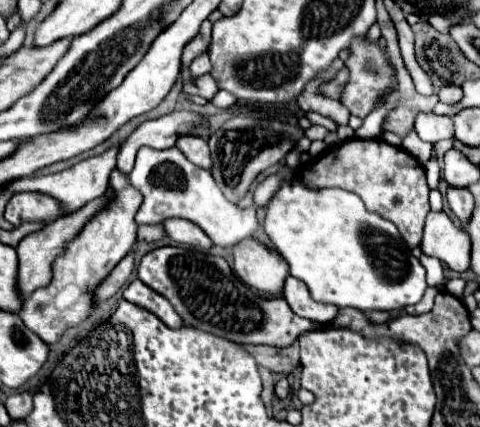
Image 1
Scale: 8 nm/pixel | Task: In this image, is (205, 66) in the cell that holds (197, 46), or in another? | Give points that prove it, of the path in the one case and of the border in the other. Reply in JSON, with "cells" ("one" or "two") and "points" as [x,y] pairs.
{"cells":"two","points":[[189,67],[191,65],[191,62],[194,61],[196,57],[199,57],[201,54],[208,53]]}

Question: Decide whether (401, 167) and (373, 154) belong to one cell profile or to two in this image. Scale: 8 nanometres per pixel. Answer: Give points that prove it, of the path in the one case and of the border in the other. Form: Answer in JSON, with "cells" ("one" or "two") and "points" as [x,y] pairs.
{"cells":"one","points":[[391,167]]}

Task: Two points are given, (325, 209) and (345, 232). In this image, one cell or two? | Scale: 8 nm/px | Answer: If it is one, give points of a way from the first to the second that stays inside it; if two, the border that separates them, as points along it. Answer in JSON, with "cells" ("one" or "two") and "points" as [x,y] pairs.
{"cells":"one","points":[[337,224]]}

